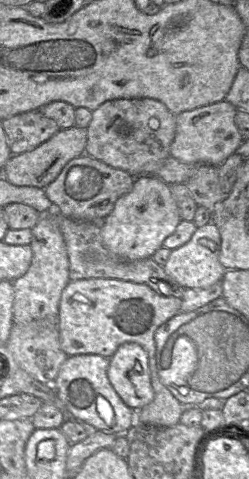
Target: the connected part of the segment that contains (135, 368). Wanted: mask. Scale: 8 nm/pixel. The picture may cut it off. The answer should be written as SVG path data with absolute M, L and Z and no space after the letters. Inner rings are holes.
M127 342L117 348L110 358L107 376L119 397L132 410L140 411L153 401L148 354L138 343Z

